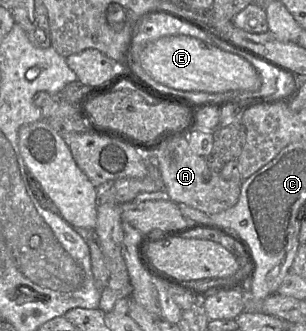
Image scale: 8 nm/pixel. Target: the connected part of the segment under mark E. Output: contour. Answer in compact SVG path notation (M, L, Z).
M184 35L166 36L149 43L139 54L139 65L153 80L181 91L255 91L261 85L255 67L243 56Z

